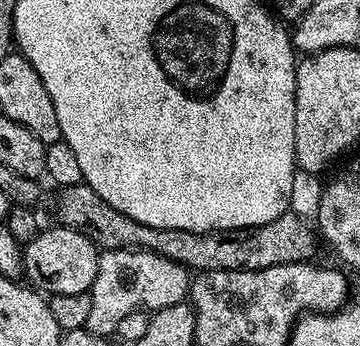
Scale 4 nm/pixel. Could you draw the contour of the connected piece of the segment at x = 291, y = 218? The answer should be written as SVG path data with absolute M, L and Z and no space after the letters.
M84 182L60 189L57 200L56 223L62 228L70 228L97 245L101 250L119 250L120 248L138 248L171 258L194 273L211 270L267 270L267 266L276 264L300 264L308 261L313 252L313 236L304 219L292 210L284 212L275 222L267 222L254 228L232 228L226 232L192 232L147 226L127 218L111 202L103 202L95 190Z

